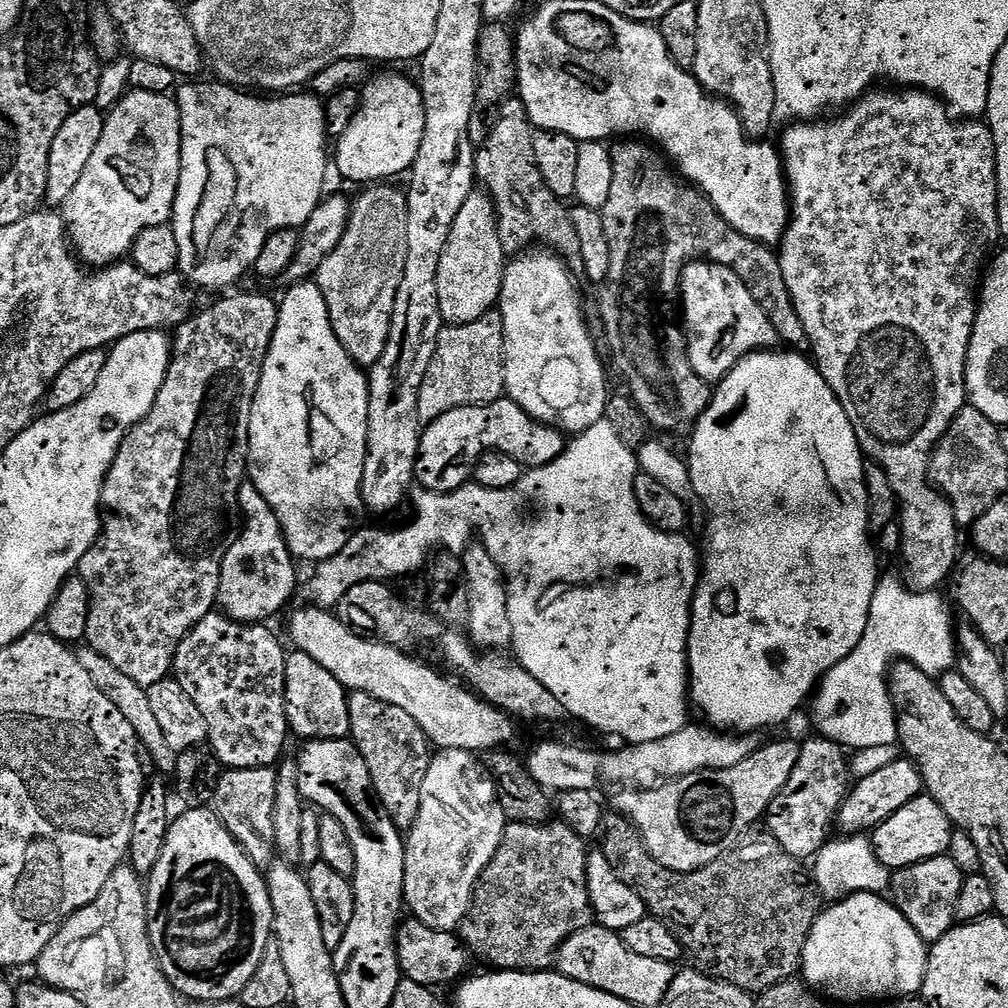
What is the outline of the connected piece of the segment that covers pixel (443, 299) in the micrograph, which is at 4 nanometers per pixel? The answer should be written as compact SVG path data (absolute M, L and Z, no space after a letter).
M473 190L466 202L462 202L462 210L458 210L454 226L450 226L450 238L446 238L446 246L438 262L436 281L441 321L445 325L469 324L493 311L500 302L505 267L506 253L498 238L492 198L483 190Z

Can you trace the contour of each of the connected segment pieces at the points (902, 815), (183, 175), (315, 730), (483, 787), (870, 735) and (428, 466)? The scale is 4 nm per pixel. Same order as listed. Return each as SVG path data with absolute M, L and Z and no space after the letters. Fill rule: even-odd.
M921 794L906 802L902 810L890 814L886 822L872 829L870 839L874 854L878 854L882 866L895 870L945 855L950 846L953 831L954 825L946 810L942 810L942 806L934 797Z
M184 82L175 89L174 99L180 111L180 129L182 130L182 146L180 147L180 181L176 191L176 201L172 207L171 225L174 238L178 238L179 273L189 285L197 284L200 288L228 288L236 284L255 265L260 256L262 246L266 246L266 238L283 228L303 228L304 223L314 214L325 195L324 175L330 172L330 137L324 121L324 105L311 94L280 94L275 98L259 100L259 95L249 94L244 90L237 90L223 82L216 84L194 84L198 82Z
M295 650L287 653L285 662L285 718L293 737L301 736L301 741L347 740L351 737L349 693L326 670L326 666L314 662L310 654Z
M441 748L422 781L418 818L404 846L404 902L415 919L443 932L456 932L468 916L480 876L500 848L506 827L504 804L487 767L475 752Z
M888 574L881 575L880 580L876 583L874 598L870 602L870 614L866 622L866 630L862 634L858 646L854 646L854 650L850 654L846 654L846 658L842 658L842 662L838 662L838 666L834 666L824 675L810 700L810 708L812 704L812 724L816 727L815 731L819 733L819 735L825 736L827 740L832 740L834 743L839 744L840 747L845 750L851 750L851 748L888 748L891 744L895 745L897 743L896 711L892 705L892 695L888 692L888 673L896 661L908 660L918 670L922 670L928 676L936 678L943 673L953 671L954 665L958 660L958 645L956 642L954 623L952 624L951 618L948 617L948 608L944 605L943 598L936 592L917 592L911 587L906 586L903 579L901 580L902 581L896 576L888 576Z
M501 398L489 404L446 410L446 414L423 425L414 480L425 492L453 492L473 479L477 462L487 452L506 454L525 470L531 470L554 462L554 458L561 456L565 450L565 433L532 419L522 406Z

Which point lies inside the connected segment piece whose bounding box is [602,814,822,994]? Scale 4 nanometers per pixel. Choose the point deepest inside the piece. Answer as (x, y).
(746, 917)

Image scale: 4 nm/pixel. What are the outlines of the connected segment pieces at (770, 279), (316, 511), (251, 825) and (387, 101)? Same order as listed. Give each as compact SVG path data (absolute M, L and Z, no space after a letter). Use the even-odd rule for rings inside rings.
M624 138L613 143L610 151L614 175L610 177L610 198L606 198L606 206L600 212L606 226L606 242L610 242L610 274L606 286L599 289L600 320L604 323L604 336L612 351L613 366L628 383L627 395L632 397L649 425L655 431L657 428L660 432L688 434L696 427L696 420L712 400L713 389L709 381L694 374L694 366L690 366L688 357L688 342L678 323L680 275L686 265L707 262L734 270L750 294L754 294L754 302L762 306L766 318L770 318L779 339L788 343L785 345L796 350L803 349L808 344L808 335L798 318L790 290L786 290L780 257L769 245L760 244L754 238L746 238L746 234L734 230L734 226L730 226L730 222L718 214L716 207L704 197L703 192L681 179L670 167L669 161L651 143Z
M296 282L291 285L292 288L281 299L276 313L276 329L272 335L272 341L268 347L268 352L264 356L264 364L260 367L260 381L256 397L252 400L252 409L250 410L250 426L248 427L248 470L247 479L266 498L266 502L272 510L278 522L280 529L284 532L284 540L288 544L288 549L292 551L293 557L297 561L312 560L319 562L334 558L342 546L346 546L348 537L353 531L352 511L361 507L360 499L360 479L362 470L366 462L366 446L368 445L368 376L365 369L354 363L350 354L338 342L334 330L330 326L330 314L326 310L326 302L322 298L322 290L314 282Z
M276 768L228 770L221 775L212 804L216 816L230 830L242 846L244 853L256 867L264 870L277 859L278 849L274 838L274 790Z
M384 72L381 76L373 75L363 85L360 92L360 109L354 114L350 126L346 126L346 134L342 134L334 144L334 168L348 180L359 186L368 186L373 182L388 182L391 176L400 176L409 171L418 154L418 146L422 146L422 134L426 130L426 110L424 99L420 93L419 83L415 79L407 80L396 72Z

